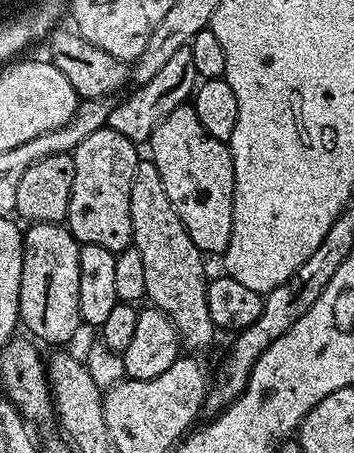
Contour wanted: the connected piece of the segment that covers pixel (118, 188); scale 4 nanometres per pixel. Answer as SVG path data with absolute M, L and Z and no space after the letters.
M109 127L87 134L71 155L75 162L75 182L71 186L71 202L67 227L78 244L103 246L114 254L130 247L131 230L131 178L139 159L138 145L132 144L123 134Z

